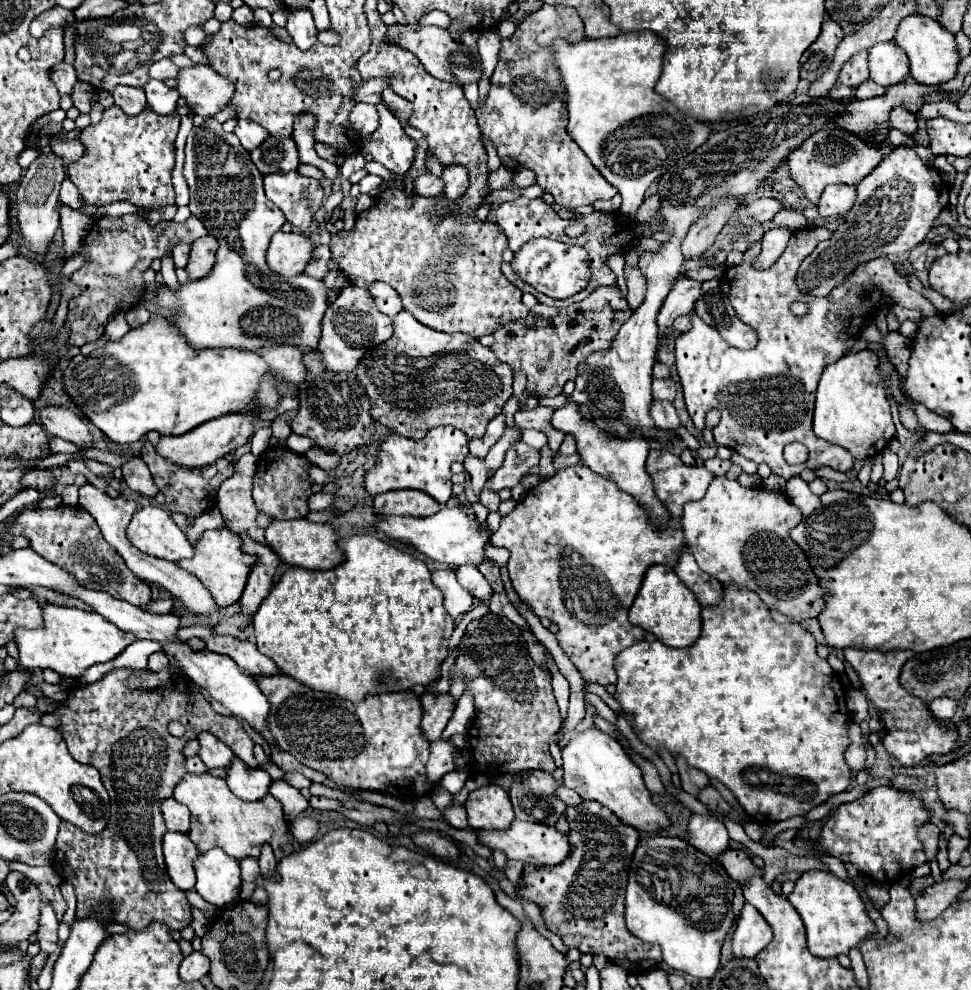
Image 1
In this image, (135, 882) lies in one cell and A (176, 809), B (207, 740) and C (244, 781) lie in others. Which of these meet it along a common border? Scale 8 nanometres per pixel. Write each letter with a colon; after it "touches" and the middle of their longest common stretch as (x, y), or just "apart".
A: touches (162, 813)
B: touches (218, 739)
C: touches (245, 763)

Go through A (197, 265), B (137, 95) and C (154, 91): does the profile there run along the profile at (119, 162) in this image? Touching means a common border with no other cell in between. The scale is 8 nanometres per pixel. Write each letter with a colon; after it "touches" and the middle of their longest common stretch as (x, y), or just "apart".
A: apart
B: touches (126, 113)
C: touches (158, 113)

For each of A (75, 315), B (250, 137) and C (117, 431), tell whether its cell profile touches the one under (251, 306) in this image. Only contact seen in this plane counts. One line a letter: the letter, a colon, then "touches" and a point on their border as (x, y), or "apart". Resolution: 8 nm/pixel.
A: touches (201, 223)
B: touches (241, 143)
C: touches (206, 348)

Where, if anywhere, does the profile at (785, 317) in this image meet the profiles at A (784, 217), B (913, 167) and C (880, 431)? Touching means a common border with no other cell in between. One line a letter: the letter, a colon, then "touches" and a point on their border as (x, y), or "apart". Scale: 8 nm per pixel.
A: touches (800, 229)
B: touches (836, 285)
C: touches (813, 412)

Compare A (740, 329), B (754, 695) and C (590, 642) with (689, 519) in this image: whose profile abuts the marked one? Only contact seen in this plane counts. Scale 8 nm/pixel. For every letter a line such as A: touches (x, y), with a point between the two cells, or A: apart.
A: apart
B: touches (751, 591)
C: touches (682, 510)

